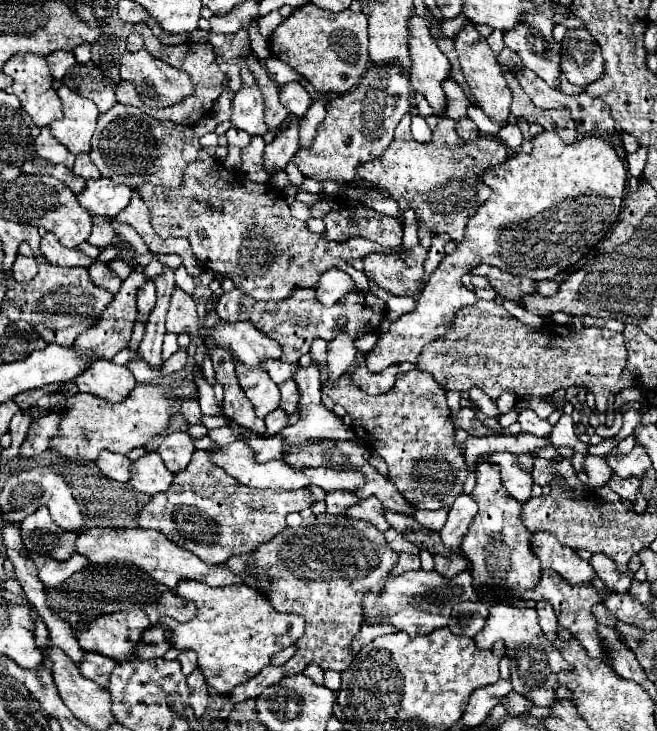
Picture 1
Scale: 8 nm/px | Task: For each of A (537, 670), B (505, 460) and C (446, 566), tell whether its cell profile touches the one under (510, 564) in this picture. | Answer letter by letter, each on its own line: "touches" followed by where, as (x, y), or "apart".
A: touches (506, 602)
B: touches (501, 480)
C: touches (467, 558)

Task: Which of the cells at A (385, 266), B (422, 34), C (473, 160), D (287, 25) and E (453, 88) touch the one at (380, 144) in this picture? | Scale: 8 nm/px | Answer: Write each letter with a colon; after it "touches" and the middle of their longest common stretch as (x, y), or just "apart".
A: apart
B: touches (409, 82)
C: touches (383, 151)
D: touches (358, 81)
E: apart

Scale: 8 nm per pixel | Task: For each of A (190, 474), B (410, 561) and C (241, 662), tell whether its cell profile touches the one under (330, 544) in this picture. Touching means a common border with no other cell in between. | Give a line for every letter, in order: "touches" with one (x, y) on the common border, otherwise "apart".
A: touches (267, 541)
B: touches (395, 565)
C: touches (287, 613)

